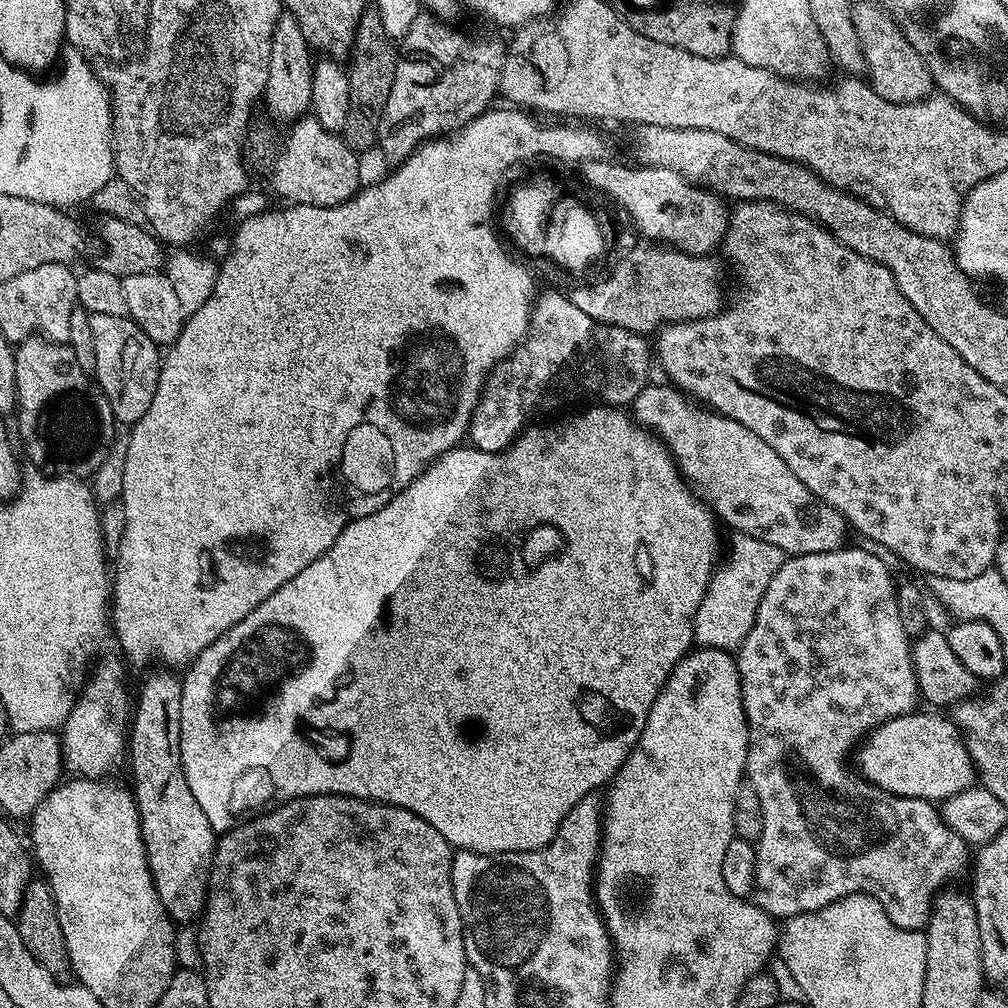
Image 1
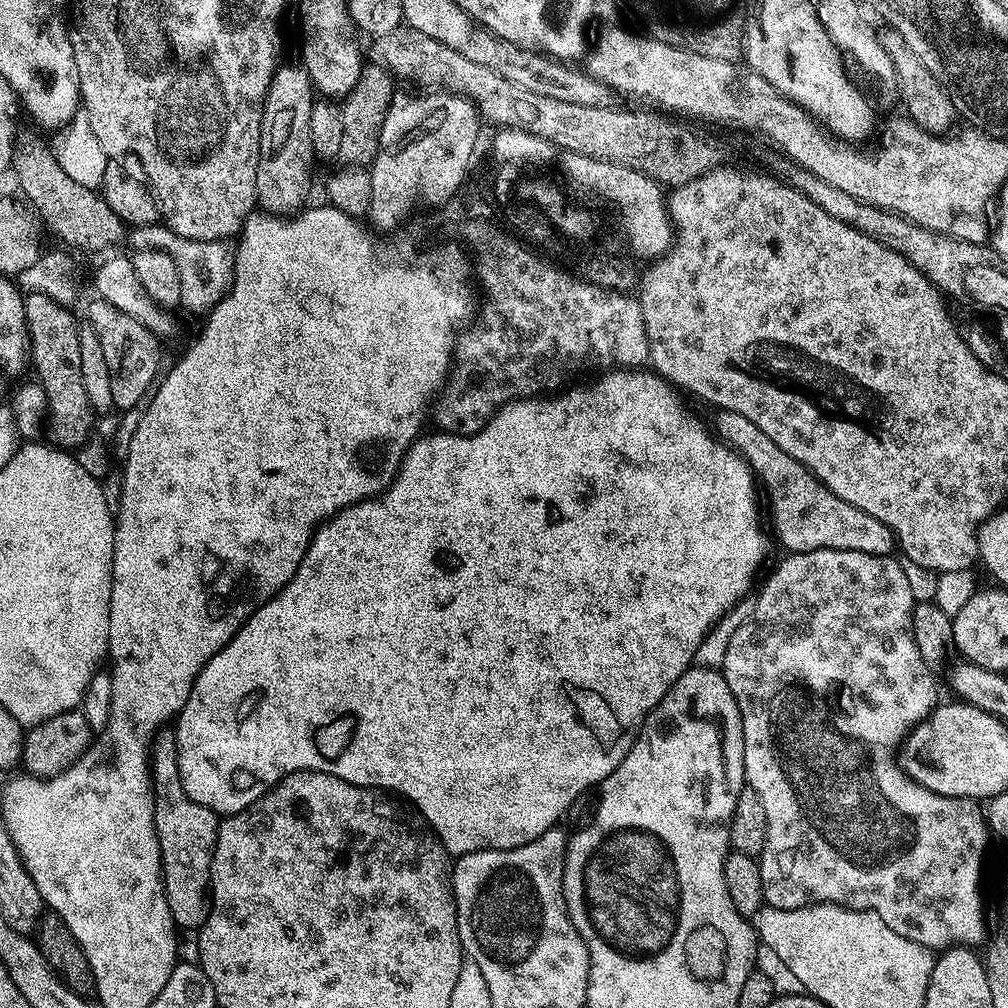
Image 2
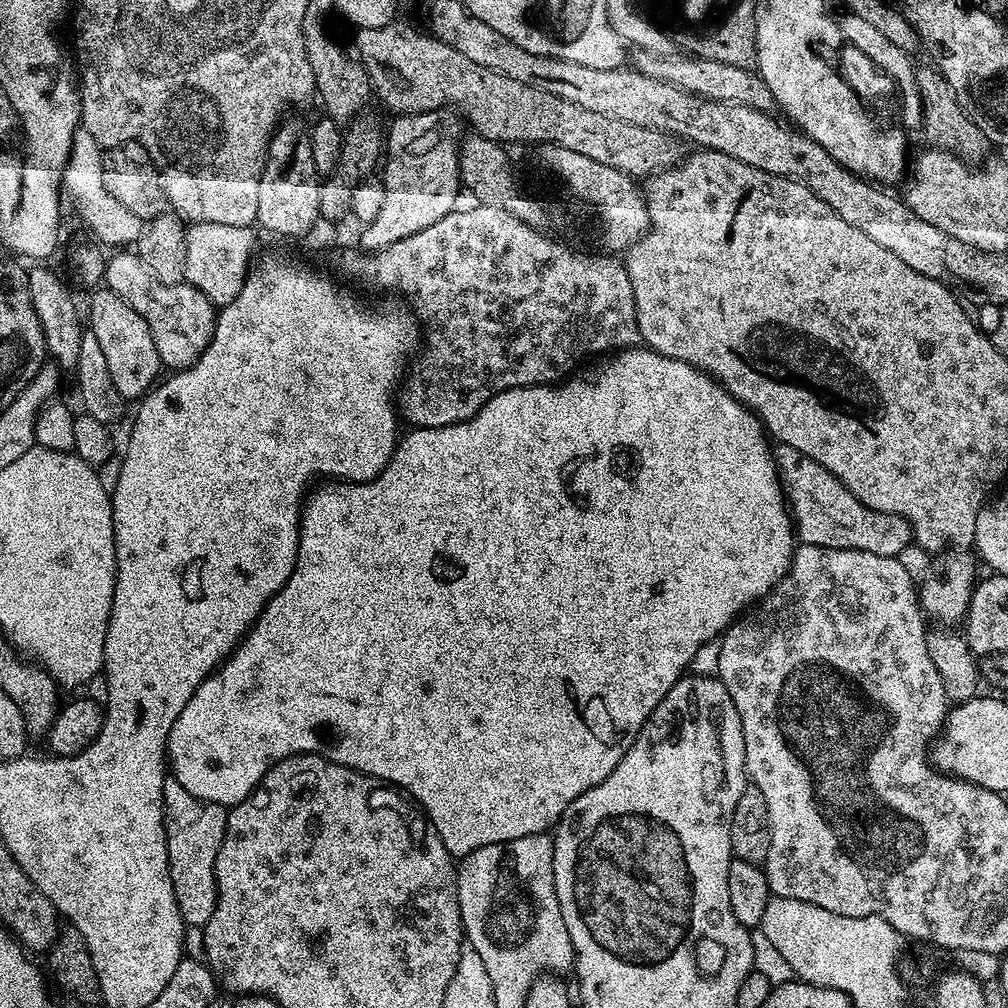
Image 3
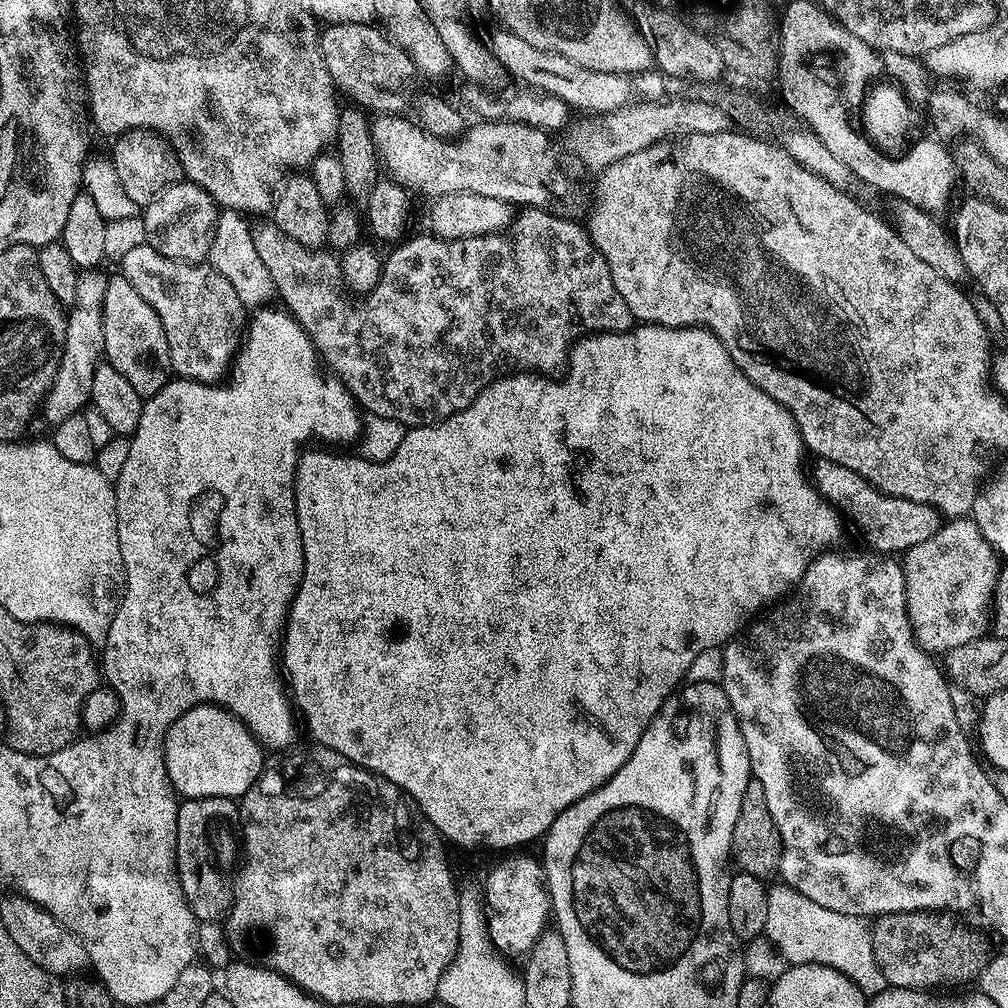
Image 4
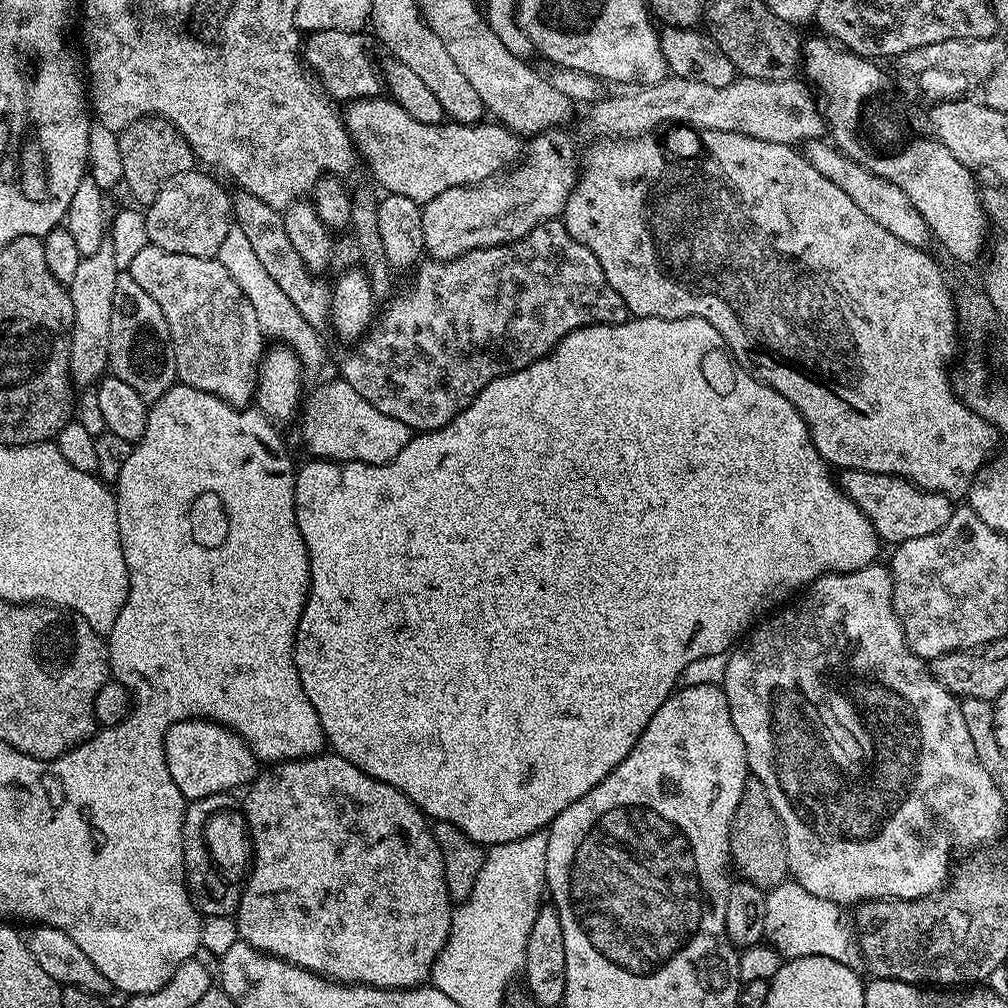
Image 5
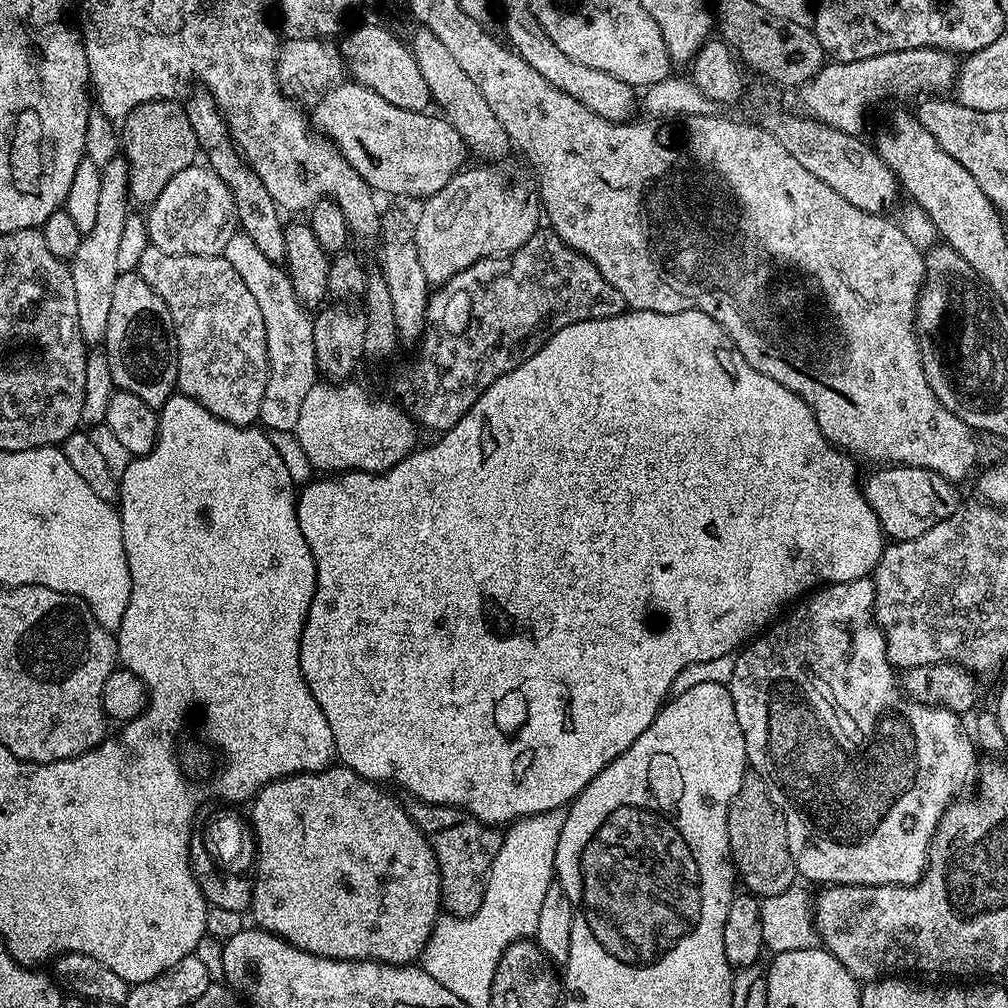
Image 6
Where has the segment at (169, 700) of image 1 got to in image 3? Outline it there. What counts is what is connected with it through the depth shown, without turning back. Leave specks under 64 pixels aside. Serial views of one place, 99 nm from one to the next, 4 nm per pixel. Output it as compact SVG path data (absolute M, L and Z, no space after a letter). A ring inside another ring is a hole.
M175 778L165 779L164 829L170 878L178 910L189 929L203 929L204 924L210 922L210 914L214 914L216 909L212 902L212 892L184 892L184 888L208 888L208 884L216 884L216 859L222 846L222 838L226 834L228 814L229 809L225 805L194 798L194 794L190 794L190 790L182 786L182 782ZM192 876L196 876L196 880L192 880ZM200 876L204 876L204 880L200 880Z

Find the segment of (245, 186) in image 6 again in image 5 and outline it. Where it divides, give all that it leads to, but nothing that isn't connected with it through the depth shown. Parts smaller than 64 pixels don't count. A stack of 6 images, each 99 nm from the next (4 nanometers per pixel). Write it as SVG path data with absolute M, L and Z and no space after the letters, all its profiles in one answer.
M240 190L232 196L232 214L235 227L240 228L242 234L246 234L250 247L256 251L270 278L274 278L274 282L278 282L286 298L290 298L290 302L298 306L298 314L302 314L302 318L306 318L306 322L310 322L312 328L323 329L323 324L325 327L332 315L332 290L329 281L324 281L323 275L310 271L302 262L298 250L294 250L290 237L286 235L281 209L266 206L262 198L254 198L254 194Z

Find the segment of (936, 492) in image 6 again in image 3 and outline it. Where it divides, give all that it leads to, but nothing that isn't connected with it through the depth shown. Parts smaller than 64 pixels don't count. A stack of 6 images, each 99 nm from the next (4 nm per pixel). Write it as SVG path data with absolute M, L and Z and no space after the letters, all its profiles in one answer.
M777 443L774 448L776 473L784 489L792 513L794 531L800 544L813 544L823 548L862 550L866 554L903 557L908 543L913 543L912 527L898 514L886 514L866 506L841 480L834 478L826 466L814 462L794 446Z

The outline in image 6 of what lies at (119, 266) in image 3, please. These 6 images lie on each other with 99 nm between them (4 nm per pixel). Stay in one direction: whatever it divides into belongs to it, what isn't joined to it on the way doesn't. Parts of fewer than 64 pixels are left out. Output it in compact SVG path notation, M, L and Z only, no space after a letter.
M149 246L142 254L138 267L138 274L149 284L153 290L166 302L166 306L172 315L174 322L174 334L176 335L176 349L178 350L178 378L176 379L177 389L183 395L194 398L210 414L214 414L219 420L225 420L227 424L237 424L239 428L246 428L255 425L260 418L262 410L262 394L266 394L266 382L268 381L268 355L266 354L266 322L262 322L262 310L258 310L258 302L250 295L250 290L246 290L246 282L238 278L238 270L226 262L223 255L218 256L191 256L182 254L181 256L171 256L166 254L166 250L158 250Z

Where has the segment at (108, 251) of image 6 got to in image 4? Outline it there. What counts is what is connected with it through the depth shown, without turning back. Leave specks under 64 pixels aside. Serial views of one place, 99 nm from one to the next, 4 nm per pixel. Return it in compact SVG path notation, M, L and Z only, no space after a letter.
M96 270L83 271L78 275L78 286L74 293L74 302L67 311L64 348L60 352L60 365L42 399L42 414L48 426L61 424L70 414L81 411L91 401L94 370L101 363L104 351L102 334L102 306L106 296L108 276Z

